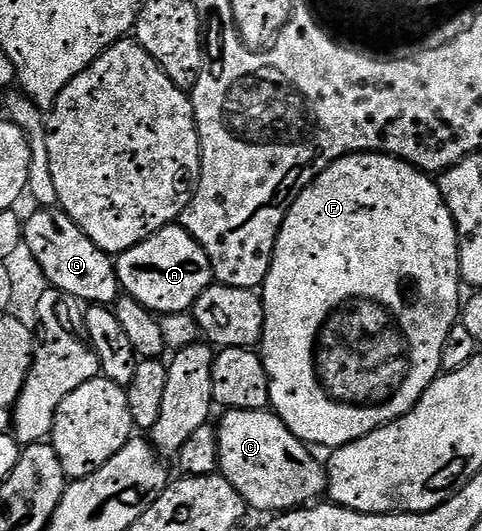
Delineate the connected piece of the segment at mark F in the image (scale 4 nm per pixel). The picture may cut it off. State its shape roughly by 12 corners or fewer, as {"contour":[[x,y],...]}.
{"contour":[[348,154],[263,287],[269,400],[346,446],[417,406],[463,310],[440,185]]}

